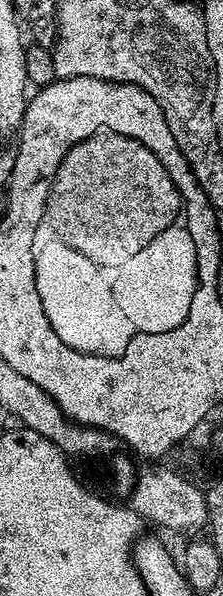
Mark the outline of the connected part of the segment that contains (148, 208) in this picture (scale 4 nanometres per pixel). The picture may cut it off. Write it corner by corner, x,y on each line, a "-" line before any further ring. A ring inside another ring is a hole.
98,132
92,138
85,138
72,146
67,156
63,156
55,180
51,184
45,211
39,220
39,228
35,228
33,259
35,288
40,292
41,298
45,298
45,310
49,310
49,318
53,318
51,325
57,326
57,334
61,334
61,338
67,338
69,346
81,346
81,350
105,350
105,354
113,354
113,350
121,350
121,346
125,346
125,338
129,338
133,330
161,330
161,326
173,326
173,322
181,322
181,314
185,314
185,306
189,306
189,294
137,294
135,290
137,276
167,276
167,254
187,254
187,248
173,248
173,244
179,240
178,235
170,232
165,226
165,177
169,173
160,158
156,158
146,146
122,134
-
160,234
167,234
167,242
163,242
159,256
155,254
155,248
149,256
147,252
143,256
137,254
141,252
145,240
151,240

